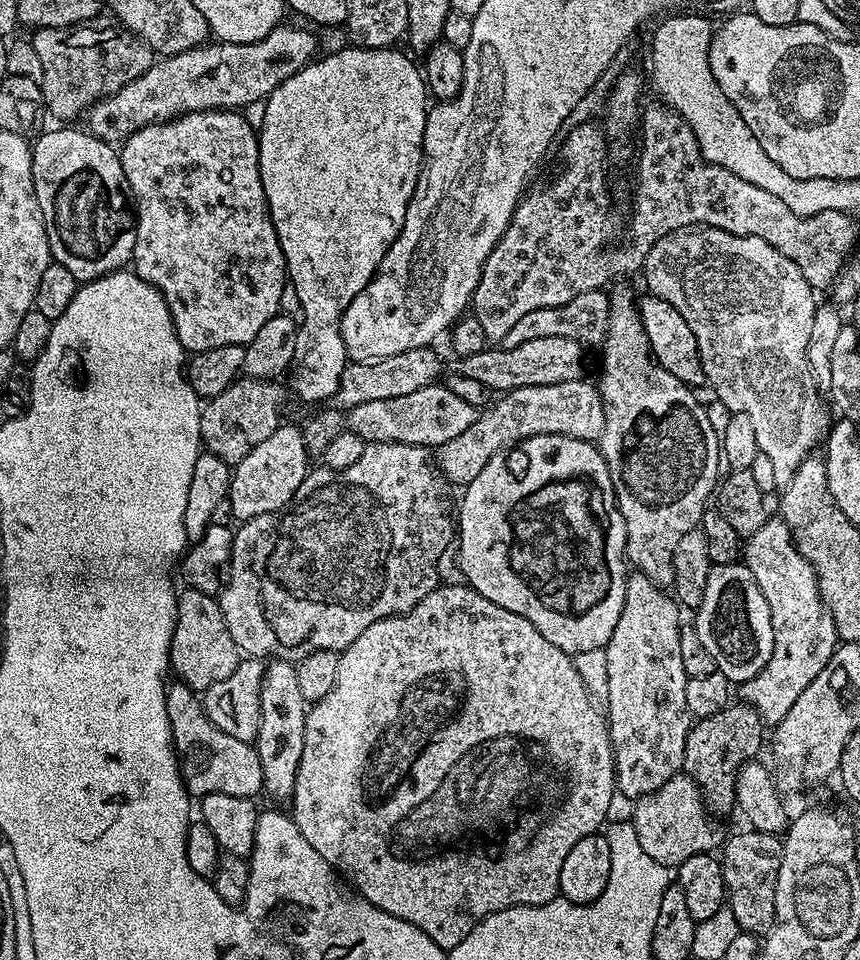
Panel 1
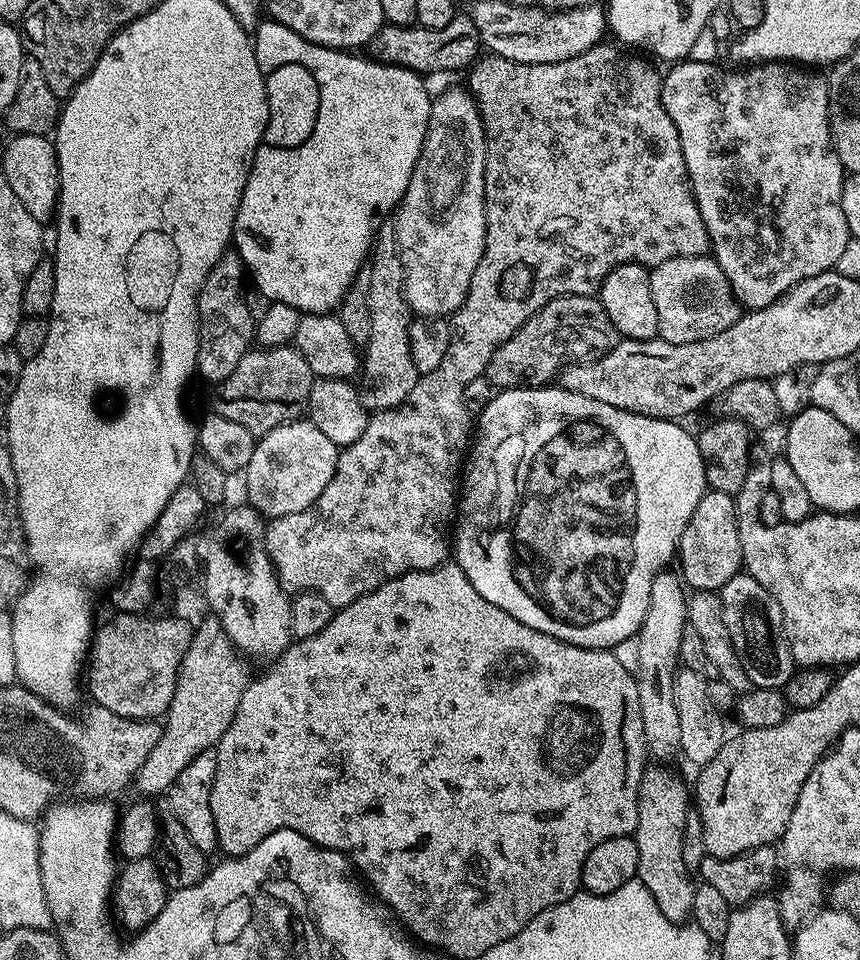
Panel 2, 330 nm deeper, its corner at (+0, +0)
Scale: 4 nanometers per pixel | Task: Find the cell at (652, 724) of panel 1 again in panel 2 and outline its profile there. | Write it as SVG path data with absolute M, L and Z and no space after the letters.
M660 766L652 767L644 773L640 783L640 804L636 807L634 839L638 846L638 878L650 894L654 894L656 905L666 918L684 922L692 915L696 893L693 873L686 862L682 862L682 838L690 811L690 788L674 773L663 772Z

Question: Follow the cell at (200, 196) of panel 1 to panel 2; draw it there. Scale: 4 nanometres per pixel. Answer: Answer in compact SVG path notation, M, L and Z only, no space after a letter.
M229 250L224 253L223 258L214 266L206 282L200 288L200 345L198 346L198 358L196 359L196 372L204 380L209 380L212 386L219 385L220 381L230 378L234 374L234 366L242 362L244 355L250 351L256 334L256 320L254 312L248 309L244 301L244 280L246 284L246 269L239 255Z

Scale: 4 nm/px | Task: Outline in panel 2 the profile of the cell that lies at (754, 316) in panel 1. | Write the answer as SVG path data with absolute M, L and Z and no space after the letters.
M711 255L679 256L655 265L650 272L650 290L654 294L654 307L658 310L659 339L671 344L698 342L734 326L742 315L742 305L736 298L735 292L726 274L718 266Z

